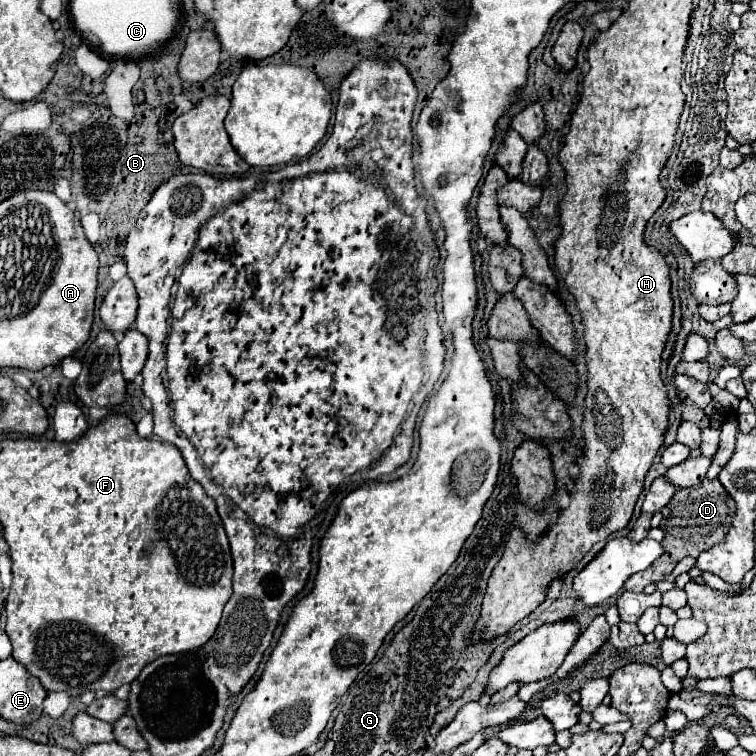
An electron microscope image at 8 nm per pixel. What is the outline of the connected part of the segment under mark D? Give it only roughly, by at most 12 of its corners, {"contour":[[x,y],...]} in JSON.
{"contour":[[718,479],[662,509],[664,557],[630,576],[643,592],[726,537],[734,511]]}

